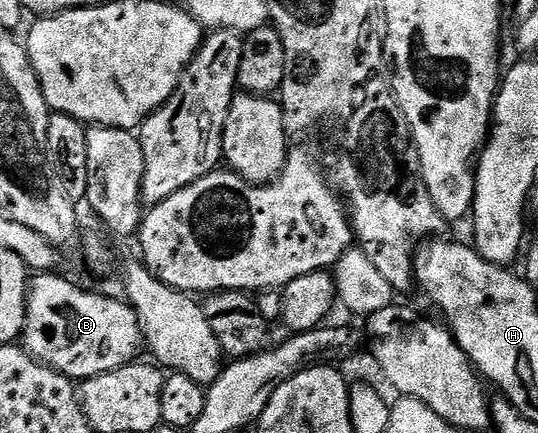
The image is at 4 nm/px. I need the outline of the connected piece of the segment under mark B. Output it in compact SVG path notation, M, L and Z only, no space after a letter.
M43 271L32 276L27 291L27 318L23 324L21 347L35 361L56 369L72 379L82 379L93 375L105 375L121 367L132 364L144 348L143 332L134 309L126 300L106 297L103 293L86 293L79 285L58 277L58 272Z

